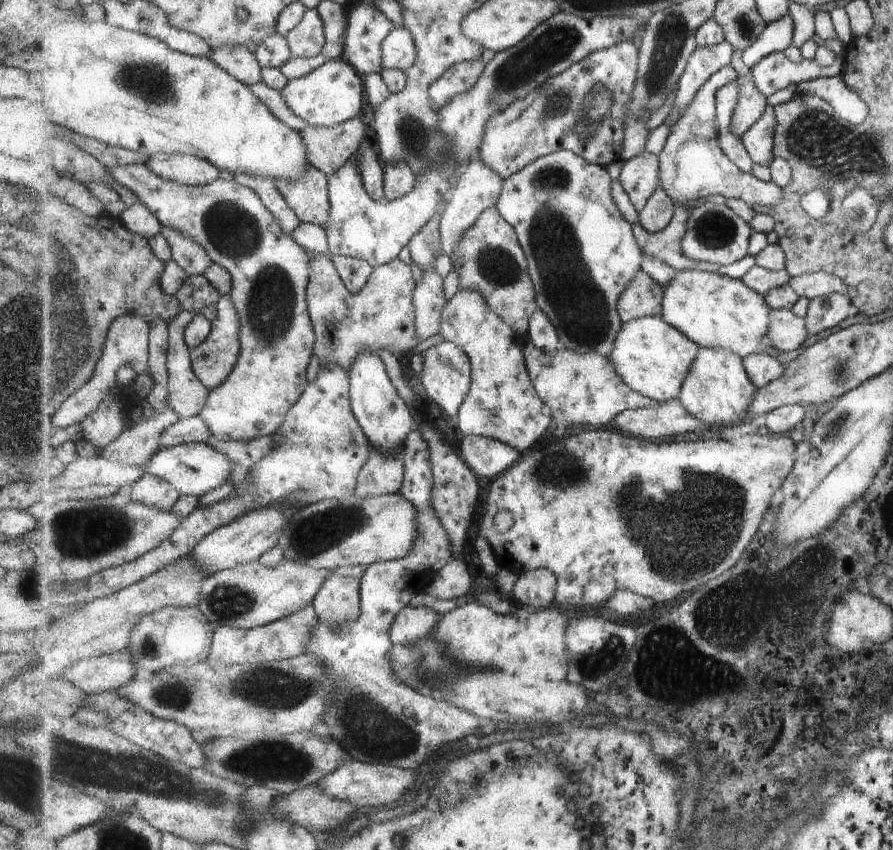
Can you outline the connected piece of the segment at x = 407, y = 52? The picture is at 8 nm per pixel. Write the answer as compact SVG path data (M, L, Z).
M397 26L382 45L383 68L407 70L417 60L417 46L411 32L405 26Z

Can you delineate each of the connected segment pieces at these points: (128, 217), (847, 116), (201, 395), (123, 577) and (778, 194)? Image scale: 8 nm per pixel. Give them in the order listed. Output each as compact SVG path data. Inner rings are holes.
M137 198L135 206L129 206L119 219L124 226L127 226L137 236L145 238L155 238L157 234L161 234L161 224L157 221L157 216L143 204L141 198Z
M841 76L803 82L798 85L797 94L829 102L834 114L851 125L863 123L868 114L867 106L846 86Z
M181 310L181 314L168 323L169 349L167 366L169 374L169 398L167 398L167 402L177 412L177 415L183 419L199 416L201 408L207 402L207 394L209 394L209 390L199 381L199 378L193 372L190 356L191 348L186 342L185 330L193 322L193 318L195 318L195 314Z
M337 364L320 366L297 404L287 412L285 422L277 428L275 434L271 434L275 440L275 448L248 472L245 481L235 488L233 495L193 510L183 519L172 538L163 540L155 550L139 556L137 560L123 566L101 570L87 580L71 582L67 590L71 588L75 592L69 592L67 600L65 592L57 588L52 596L58 606L75 608L95 598L107 598L119 592L121 588L146 580L155 572L185 559L213 530L245 516L253 509L273 506L279 502L289 502L291 507L303 507L324 499L341 500L347 494L356 494L359 472L369 462L372 445L366 439L359 420L355 418L349 400L350 382L347 370L343 370Z
M727 66L710 79L702 90L699 90L697 98L692 106L689 106L687 114L671 130L665 149L659 155L661 186L669 192L671 200L675 204L687 204L691 206L695 200L719 194L726 198L743 198L749 206L777 206L783 198L784 189L775 182L761 181L759 178L743 172L737 164L731 162L731 158L725 155L718 144L718 102L716 95L727 84L738 81L735 66Z

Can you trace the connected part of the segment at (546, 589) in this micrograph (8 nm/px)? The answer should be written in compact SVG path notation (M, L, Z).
M523 570L517 573L511 594L522 606L550 608L555 601L557 580L549 570Z

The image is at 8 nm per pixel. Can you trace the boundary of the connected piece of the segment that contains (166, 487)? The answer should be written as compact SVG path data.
M145 474L131 487L129 496L137 504L145 504L149 508L161 510L161 512L171 512L171 508L179 500L179 490L169 482L167 478L161 478L153 474Z

